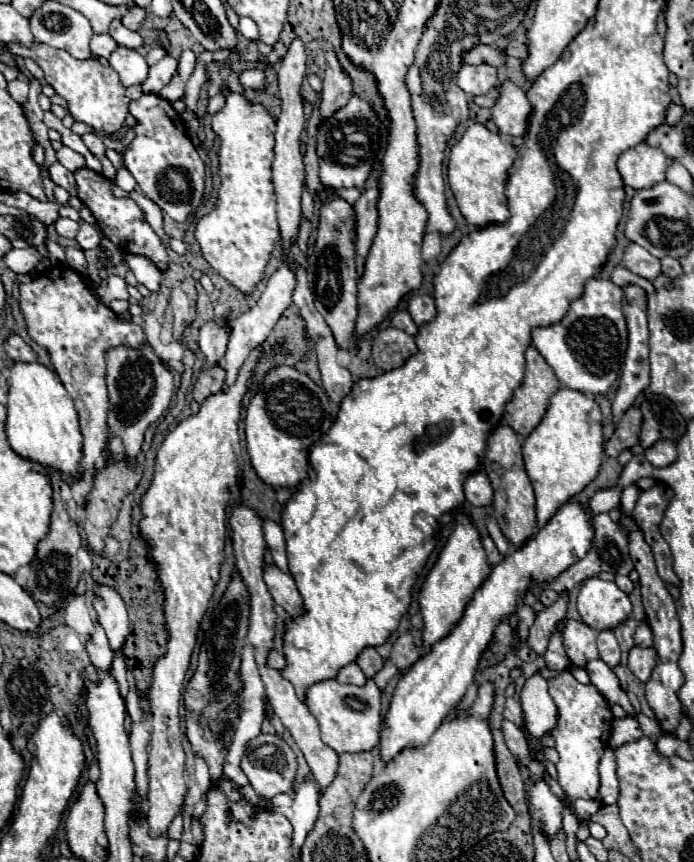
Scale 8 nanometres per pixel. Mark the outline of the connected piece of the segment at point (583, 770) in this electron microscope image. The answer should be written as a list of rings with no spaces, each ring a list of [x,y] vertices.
[[[563,671],[559,677],[549,679],[549,695],[557,707],[557,725],[549,731],[549,735],[555,739],[555,749],[559,753],[559,785],[571,799],[595,799],[599,791],[597,765],[609,743],[613,723],[609,701],[599,695],[595,685],[579,683],[569,671]]]

